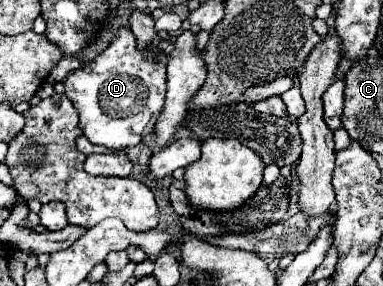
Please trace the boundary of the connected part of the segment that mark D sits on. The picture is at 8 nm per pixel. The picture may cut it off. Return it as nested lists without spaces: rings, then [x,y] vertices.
[[[121,26],[111,46],[93,62],[73,70],[65,78],[65,96],[79,112],[79,126],[91,144],[101,144],[109,150],[125,150],[141,144],[151,132],[155,118],[163,106],[165,66],[169,54],[141,50],[137,38],[127,26]]]

